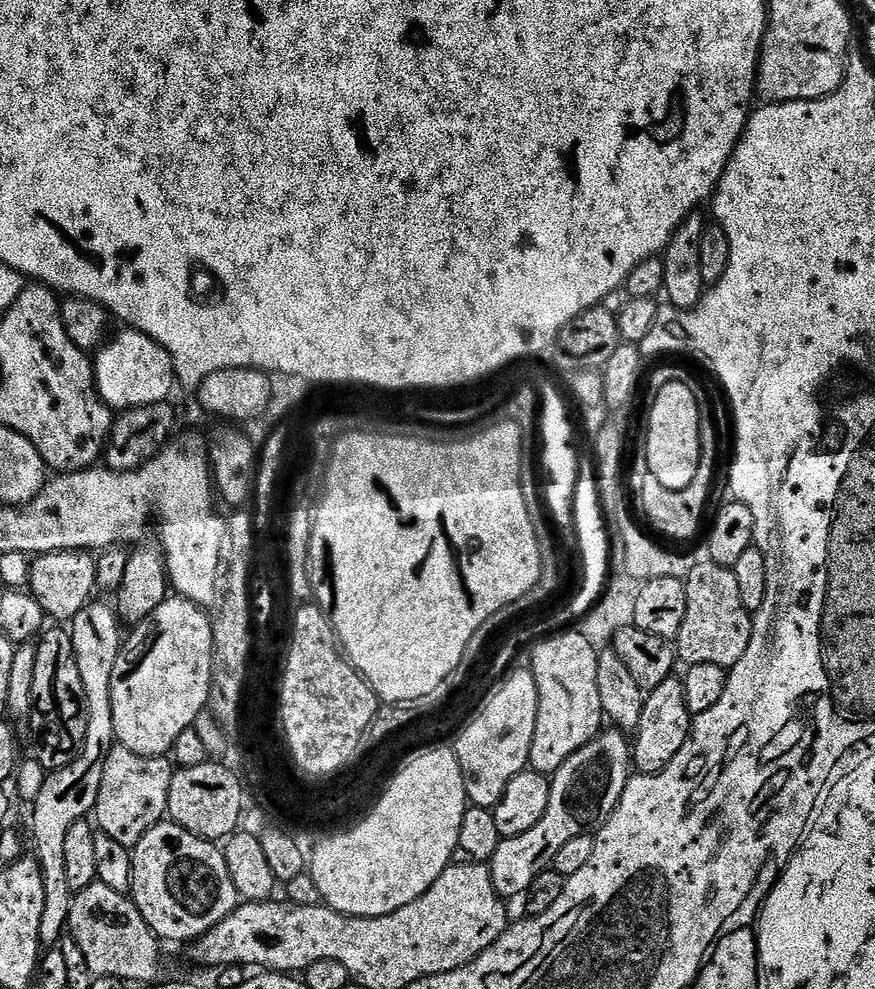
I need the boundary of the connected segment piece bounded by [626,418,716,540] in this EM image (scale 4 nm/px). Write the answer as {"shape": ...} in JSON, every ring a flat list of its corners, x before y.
{"shape":[[708,418,700,421,700,447,702,463,698,474,694,474,694,482,690,482,686,490,666,490,666,486,662,486,662,482,650,474,648,463,642,458,636,458,632,464,632,477,627,477,626,488,634,497,635,507,637,504,641,514,648,519,649,526,668,540,690,539,699,530,704,511,708,508,708,487,712,484,712,471,716,468,716,424]]}

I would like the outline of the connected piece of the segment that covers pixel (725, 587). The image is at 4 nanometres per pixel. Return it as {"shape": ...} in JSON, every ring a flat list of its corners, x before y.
{"shape":[[711,562,693,563,687,579,686,618,682,630,674,641,674,651,685,665,713,664,730,670,746,654,752,637,753,613,742,606,742,596,738,594,738,580,731,568]]}

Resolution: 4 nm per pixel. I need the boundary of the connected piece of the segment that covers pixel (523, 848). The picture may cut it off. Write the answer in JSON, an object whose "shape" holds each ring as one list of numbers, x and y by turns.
{"shape":[[604,732,601,736,600,733,593,735,555,772,550,780,550,798,543,818,533,828,526,830,526,834,501,839,492,855,492,885,502,898,516,896,519,892,527,893,537,877,555,861,558,850,570,842,570,838,578,838,603,825,618,806,624,787,628,784,629,760,629,737,627,740,620,732]]}

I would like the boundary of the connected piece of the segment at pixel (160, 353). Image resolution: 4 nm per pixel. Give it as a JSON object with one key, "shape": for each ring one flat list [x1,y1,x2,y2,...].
{"shape":[[130,327,123,331,101,344,95,353,96,360,94,356,91,361,97,396,112,410,141,408,147,404,163,405,174,385,172,359,161,344,146,334]]}

